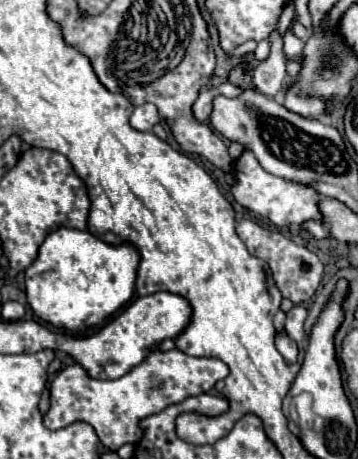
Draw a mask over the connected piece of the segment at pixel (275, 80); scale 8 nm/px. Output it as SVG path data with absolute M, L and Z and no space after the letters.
M277 31L271 33L271 53L265 61L257 63L253 69L253 85L259 93L275 97L281 91L283 79L287 75L287 57L283 53L283 39Z

